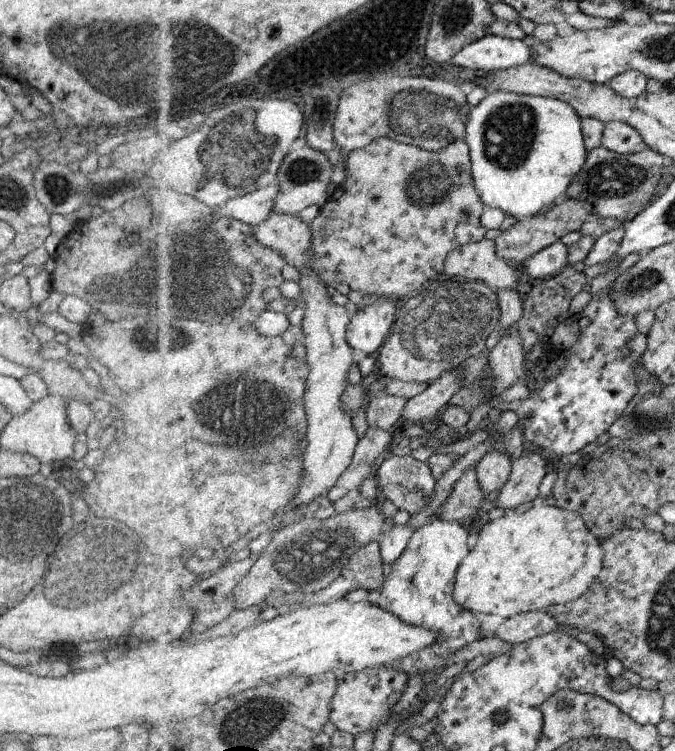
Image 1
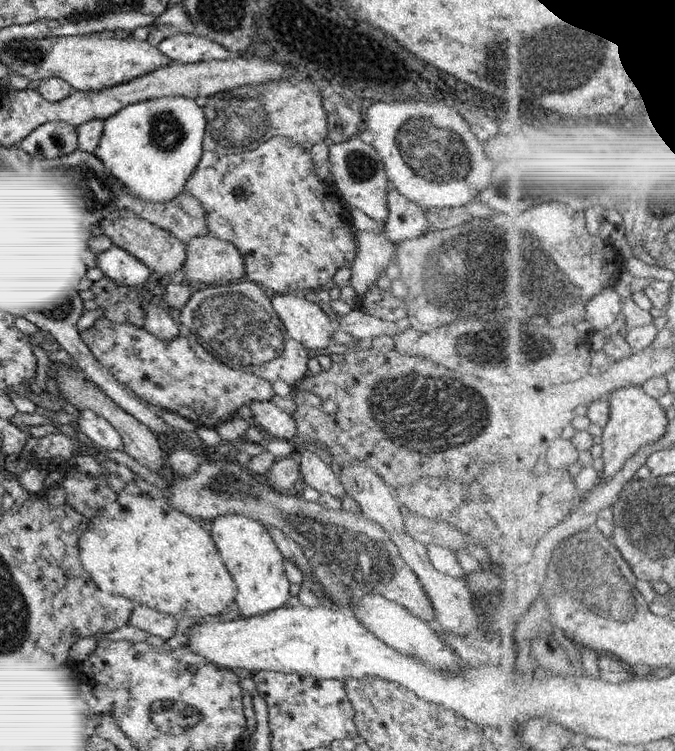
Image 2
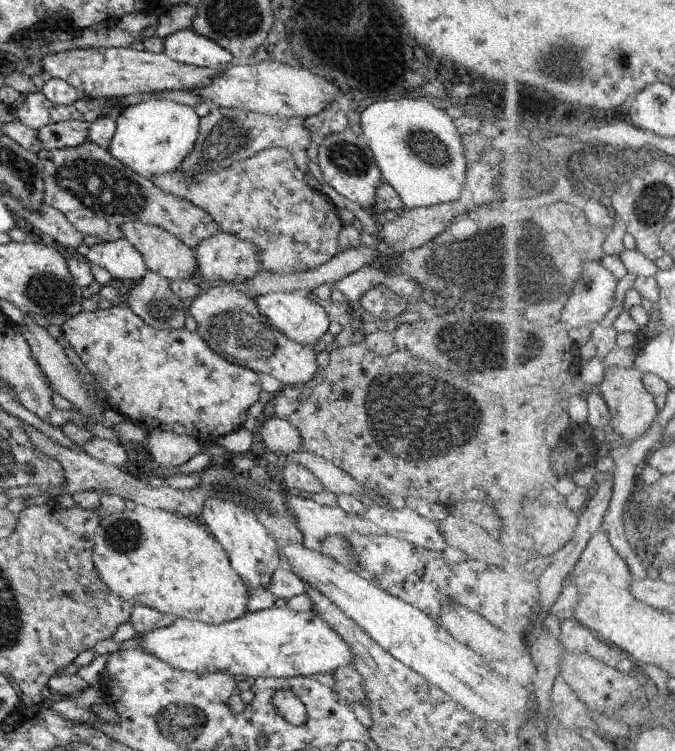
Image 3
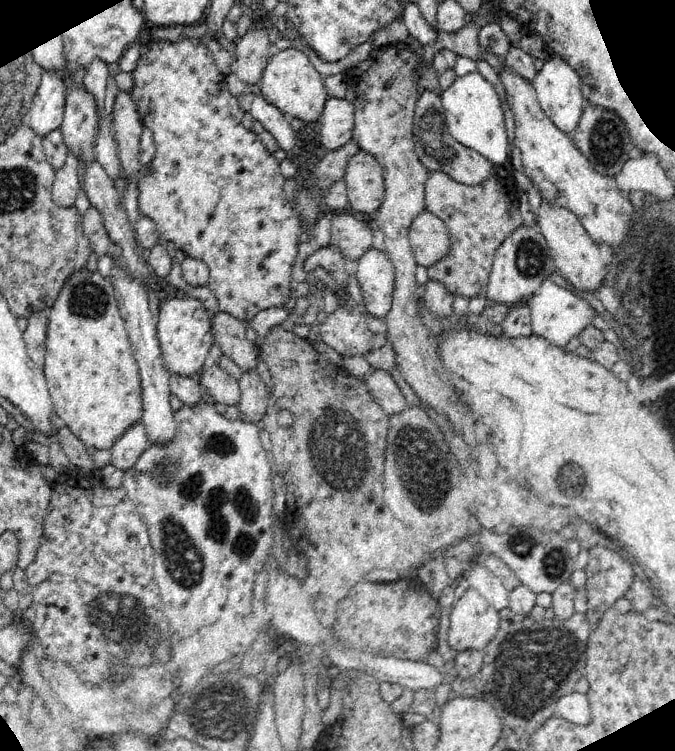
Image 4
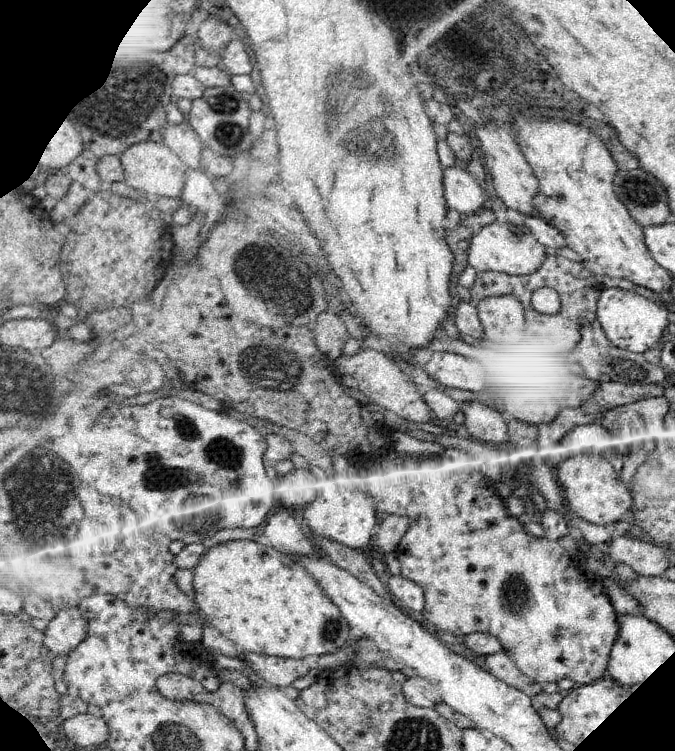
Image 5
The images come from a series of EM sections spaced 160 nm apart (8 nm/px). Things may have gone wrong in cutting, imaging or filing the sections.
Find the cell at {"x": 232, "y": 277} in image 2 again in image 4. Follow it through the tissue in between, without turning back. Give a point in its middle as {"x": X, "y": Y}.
{"x": 429, "y": 237}

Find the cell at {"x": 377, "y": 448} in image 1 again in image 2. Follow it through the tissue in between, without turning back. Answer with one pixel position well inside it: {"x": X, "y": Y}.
{"x": 315, "y": 473}

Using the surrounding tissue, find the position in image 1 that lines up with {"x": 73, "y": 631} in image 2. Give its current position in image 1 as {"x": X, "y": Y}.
{"x": 598, "y": 636}

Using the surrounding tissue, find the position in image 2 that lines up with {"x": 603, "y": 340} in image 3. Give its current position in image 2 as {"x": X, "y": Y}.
{"x": 609, "y": 344}

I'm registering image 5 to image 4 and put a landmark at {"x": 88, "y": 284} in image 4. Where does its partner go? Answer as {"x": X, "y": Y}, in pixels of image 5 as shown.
{"x": 351, "y": 639}

